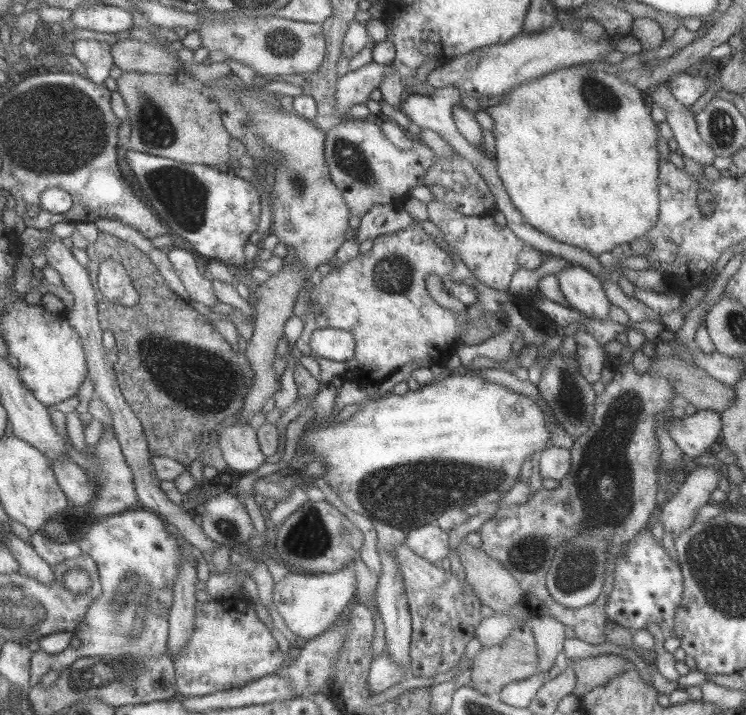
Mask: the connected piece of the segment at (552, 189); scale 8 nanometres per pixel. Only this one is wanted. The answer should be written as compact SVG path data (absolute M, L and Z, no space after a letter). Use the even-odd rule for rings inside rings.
M571 65L553 72L543 74L533 81L523 82L503 94L503 99L484 111L489 114L493 121L493 137L495 140L496 172L502 186L509 196L510 202L515 206L519 214L529 226L533 226L540 233L551 237L561 243L579 247L592 256L599 257L599 254L607 253L613 247L628 243L633 239L643 237L656 223L658 215L658 151L656 139L659 136L658 126L645 108L641 92L631 83L623 81L613 75L613 70L598 67L596 65ZM590 219L589 224L585 220Z

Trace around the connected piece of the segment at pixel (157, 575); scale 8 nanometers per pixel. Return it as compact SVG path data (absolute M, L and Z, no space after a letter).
M135 508L113 514L105 518L103 522L94 524L87 537L78 543L84 552L91 555L99 566L103 594L89 608L83 624L75 632L75 636L81 641L77 649L68 649L59 655L51 656L44 651L35 651L32 658L32 685L39 685L39 680L49 672L63 671L78 662L81 657L115 657L125 659L145 660L145 657L153 659L161 658L168 652L170 638L170 614L174 606L175 585L179 575L179 561L181 561L181 546L177 544L179 535L173 528L168 528L167 521L156 512L145 508Z

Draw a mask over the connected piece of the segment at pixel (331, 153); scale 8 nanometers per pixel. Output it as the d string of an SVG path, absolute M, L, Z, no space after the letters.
M346 119L328 133L326 160L332 171L331 179L344 192L351 216L363 218L381 204L401 208L411 188L422 184L425 172L437 157L420 139L415 138L412 144L406 152L392 146L385 139L380 120Z

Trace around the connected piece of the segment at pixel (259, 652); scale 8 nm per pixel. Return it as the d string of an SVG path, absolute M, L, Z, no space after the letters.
M225 595L222 600L208 604L198 602L193 638L174 660L178 692L185 697L208 696L217 692L241 689L251 682L282 671L286 655L275 636L271 634L271 630L267 628L267 624L257 616L253 603L249 597L243 595Z

